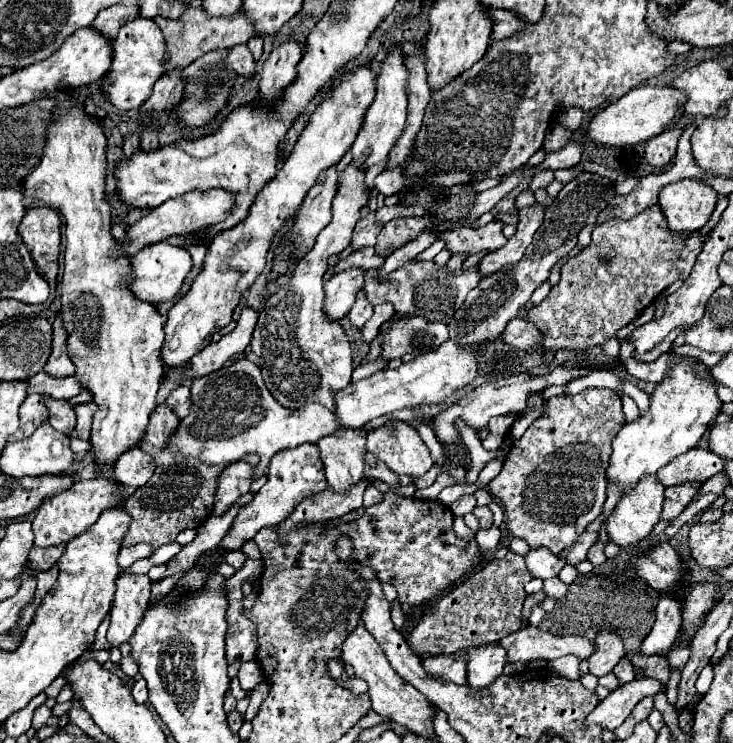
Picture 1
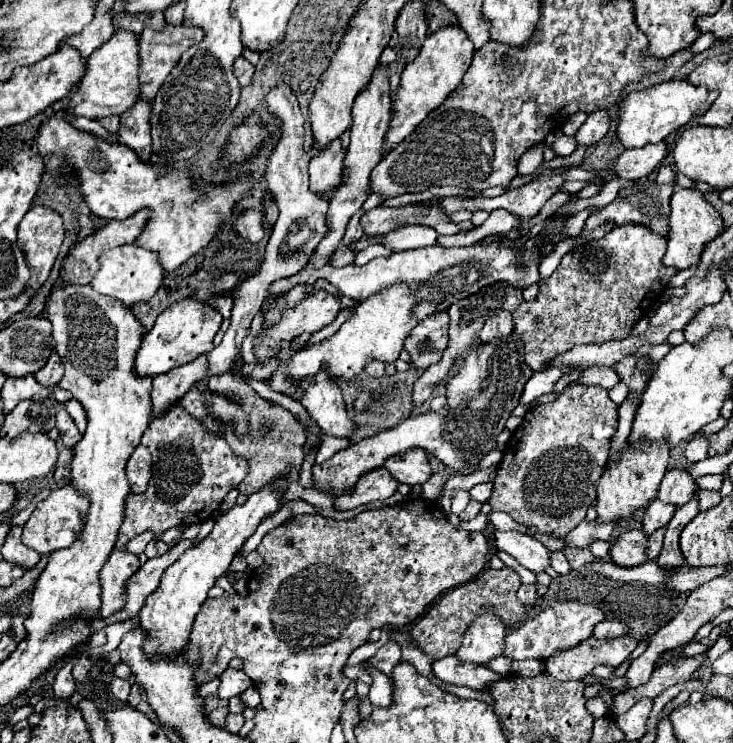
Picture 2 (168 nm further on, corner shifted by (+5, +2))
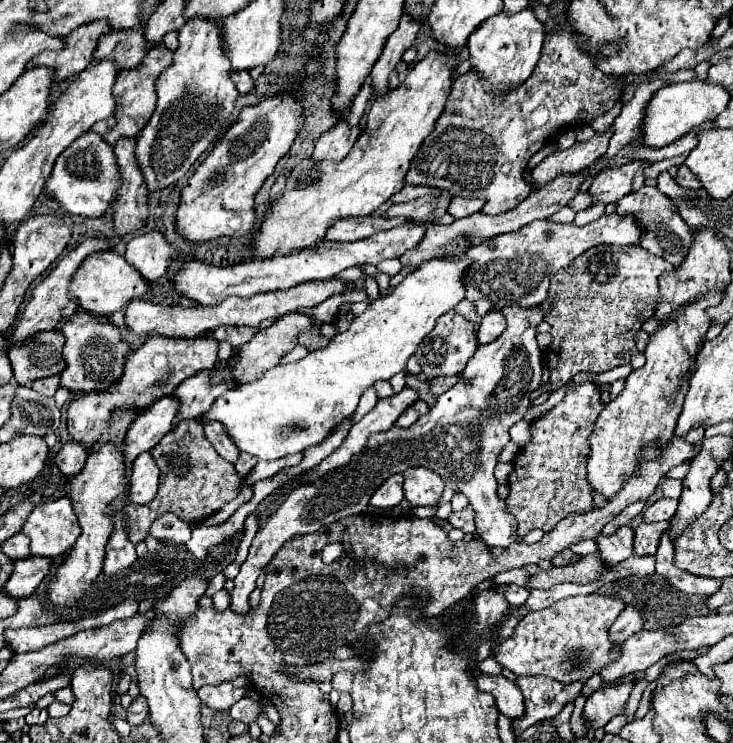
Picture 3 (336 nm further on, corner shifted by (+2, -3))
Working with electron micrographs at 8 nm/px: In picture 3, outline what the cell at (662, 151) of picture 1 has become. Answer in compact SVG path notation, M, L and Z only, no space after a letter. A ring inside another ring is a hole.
M631 161L621 167L601 171L587 189L587 193L591 195L591 205L597 205L597 203L609 205L609 203L615 203L621 197L625 197L631 191L633 175L637 173L637 169L641 165L643 165L643 161Z

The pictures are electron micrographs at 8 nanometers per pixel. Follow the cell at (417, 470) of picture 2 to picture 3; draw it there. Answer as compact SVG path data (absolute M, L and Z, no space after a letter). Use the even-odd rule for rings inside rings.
M413 467L403 473L405 477L405 499L411 507L435 507L443 495L445 481L423 467Z

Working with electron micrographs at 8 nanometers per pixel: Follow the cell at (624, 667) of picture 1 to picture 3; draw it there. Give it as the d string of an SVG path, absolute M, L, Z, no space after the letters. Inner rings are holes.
M517 677L515 683L525 695L525 717L521 717L521 723L531 727L561 713L567 703L577 699L586 681L561 685L545 677Z

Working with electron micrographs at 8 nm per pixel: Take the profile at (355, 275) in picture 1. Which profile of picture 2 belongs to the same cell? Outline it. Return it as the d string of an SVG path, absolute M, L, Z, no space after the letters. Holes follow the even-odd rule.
M324 290L308 294L300 306L284 312L278 324L264 330L264 340L254 352L256 358L260 362L266 362L278 350L282 340L292 340L304 332L314 334L322 330L336 318L338 310L340 310L338 296Z

